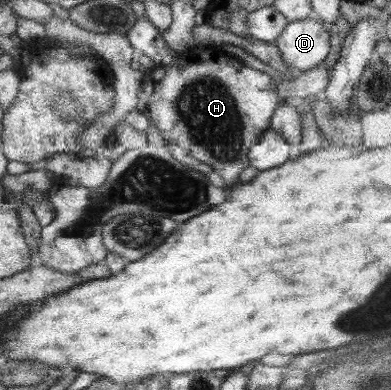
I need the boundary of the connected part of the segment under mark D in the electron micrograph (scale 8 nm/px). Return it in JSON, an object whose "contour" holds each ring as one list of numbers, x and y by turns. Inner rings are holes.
{"contour":[[306,18,306,20,289,23,274,44,282,54,286,66,296,74,305,73,326,60,326,56,330,52,330,34,326,23,319,24,313,19]]}

